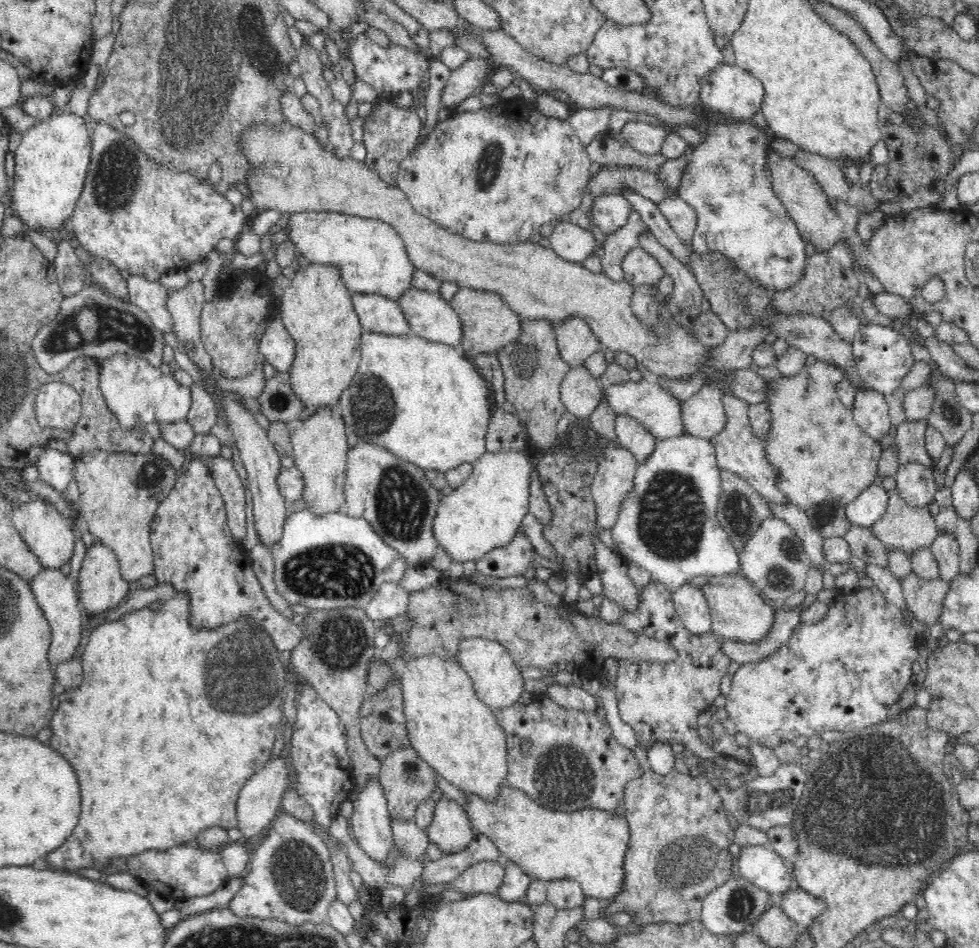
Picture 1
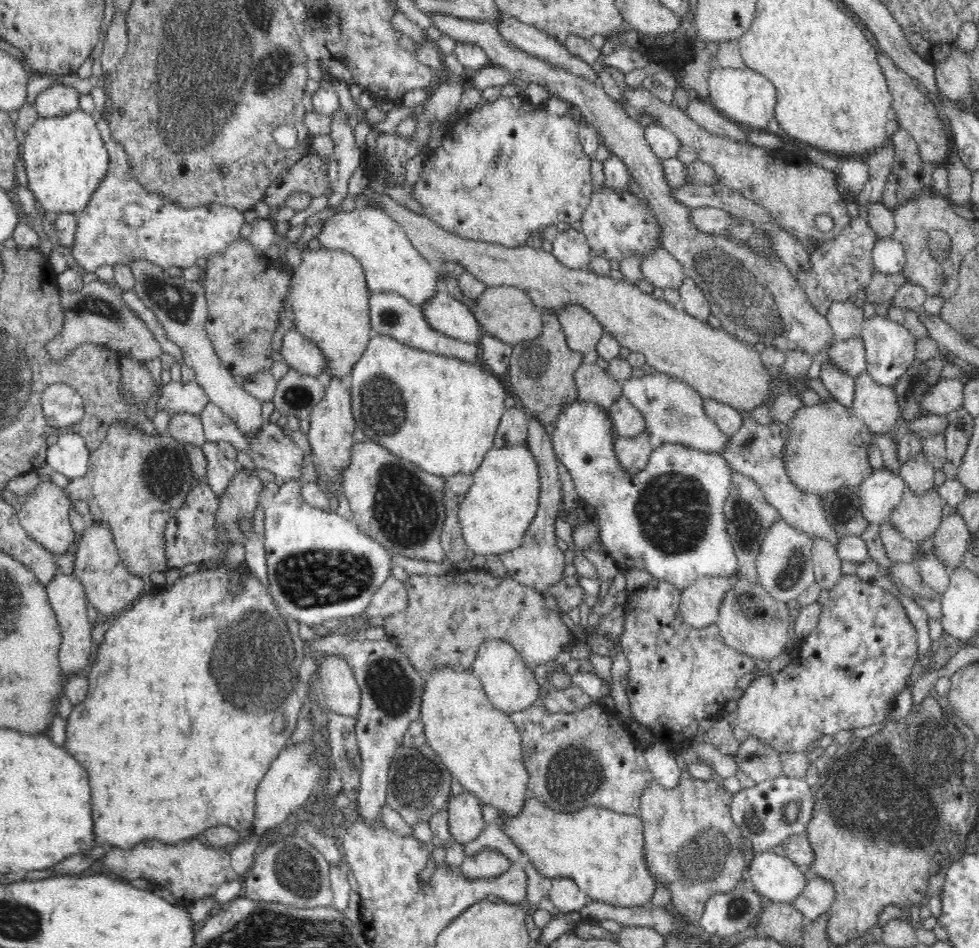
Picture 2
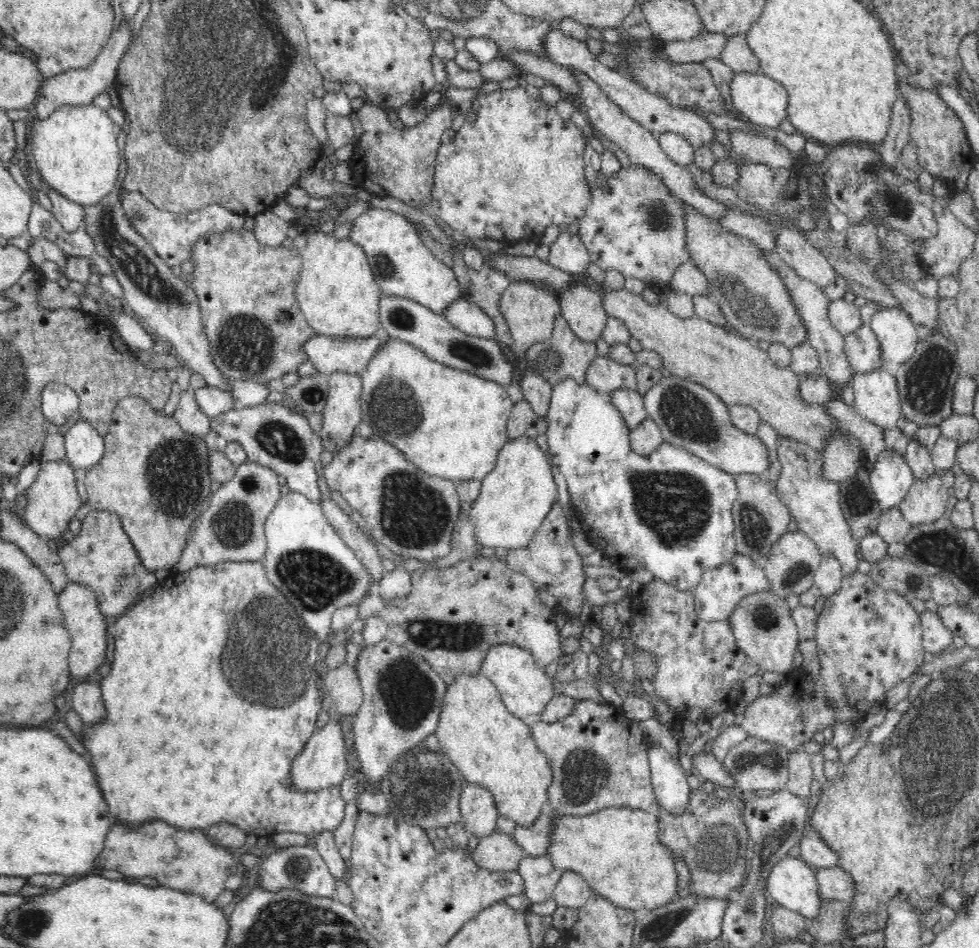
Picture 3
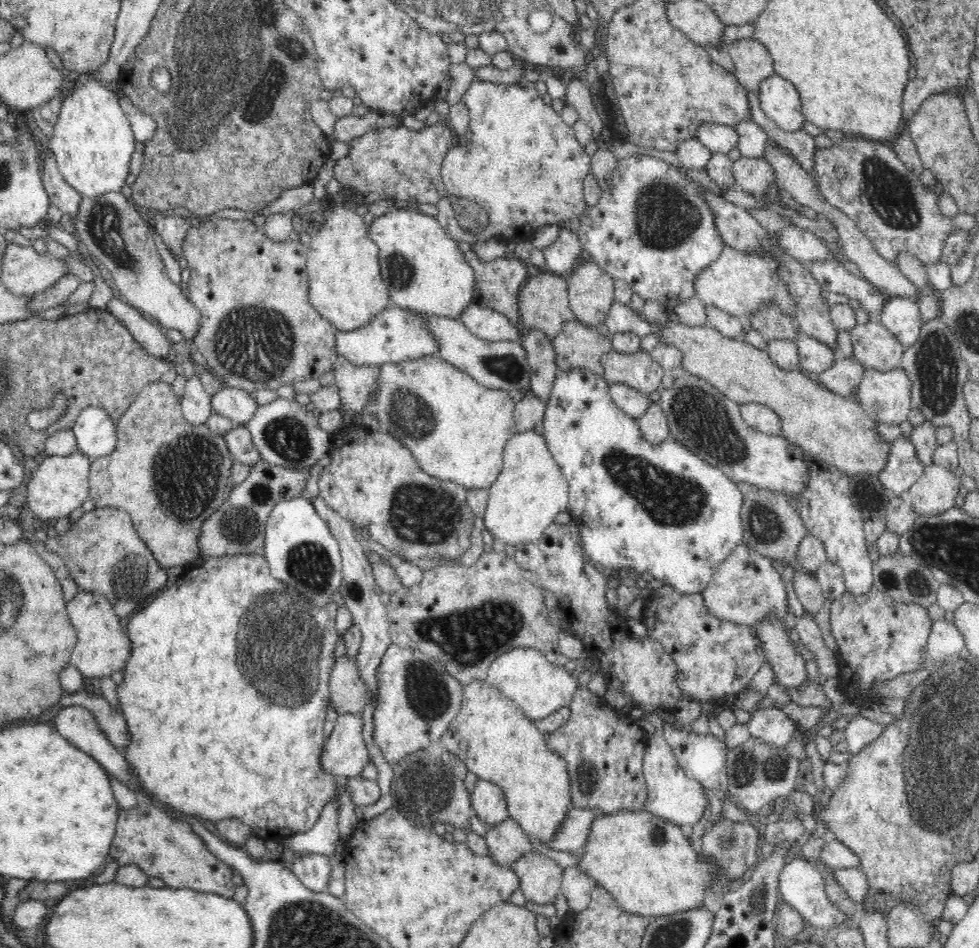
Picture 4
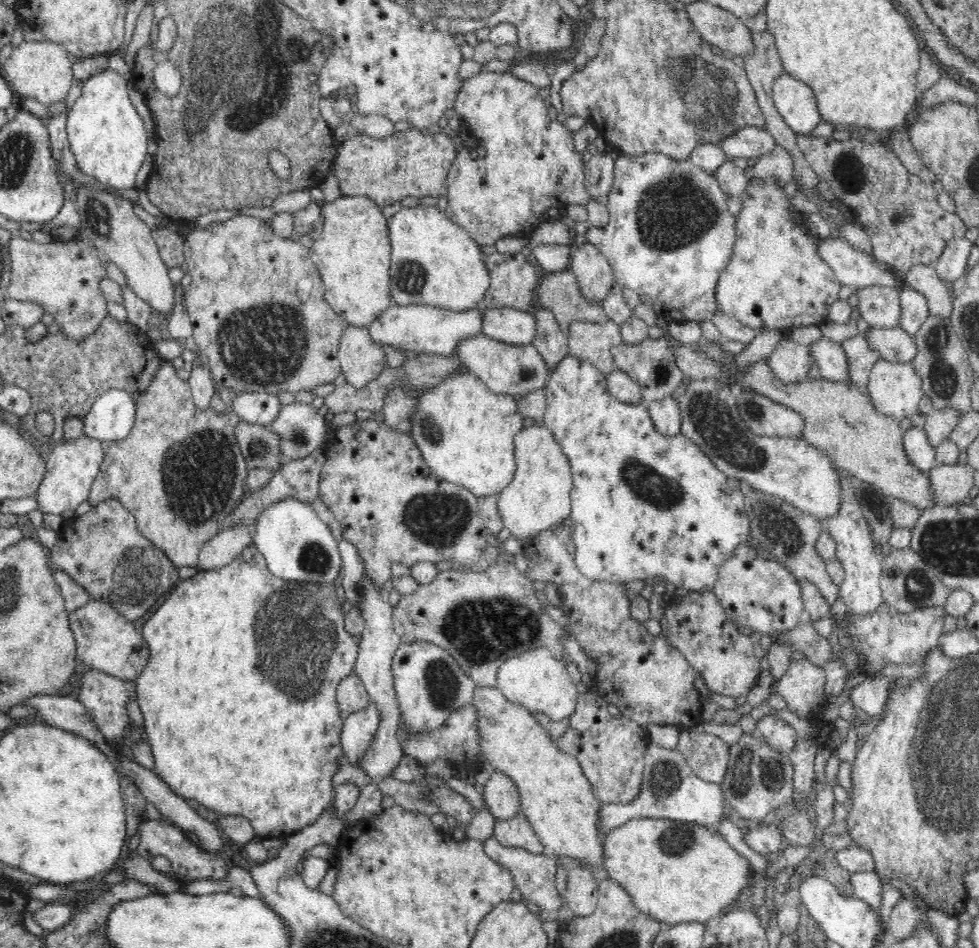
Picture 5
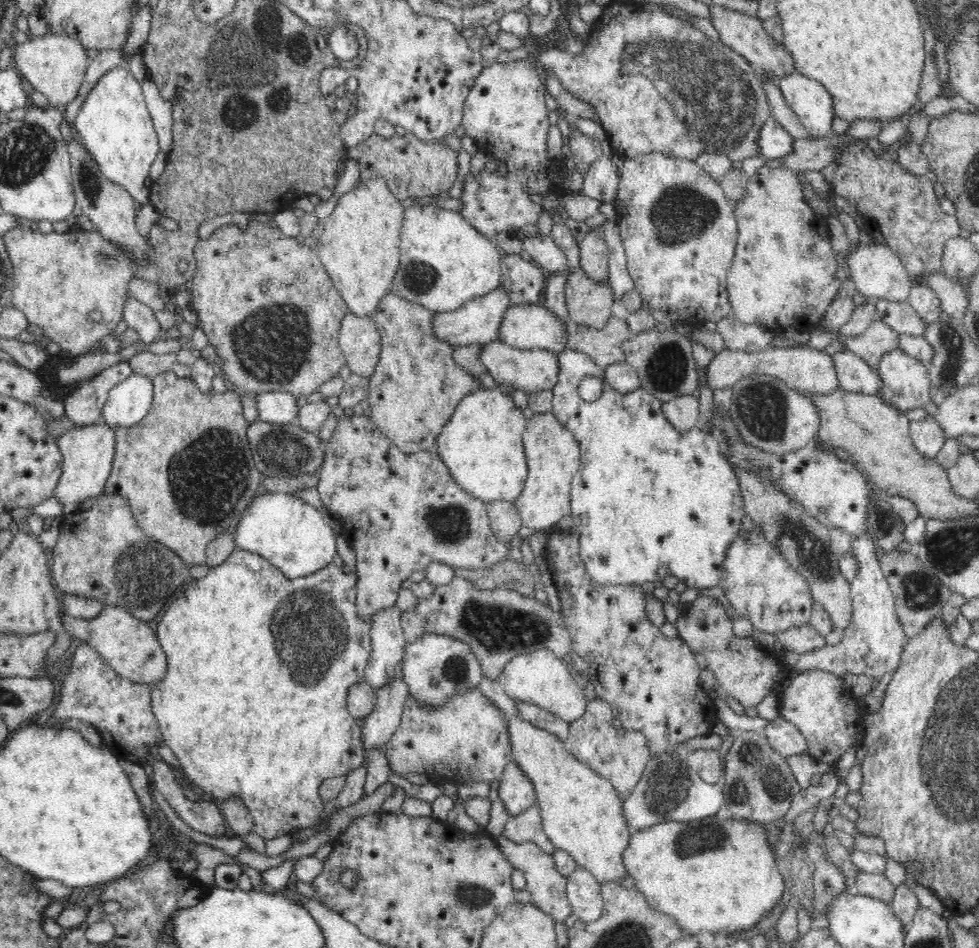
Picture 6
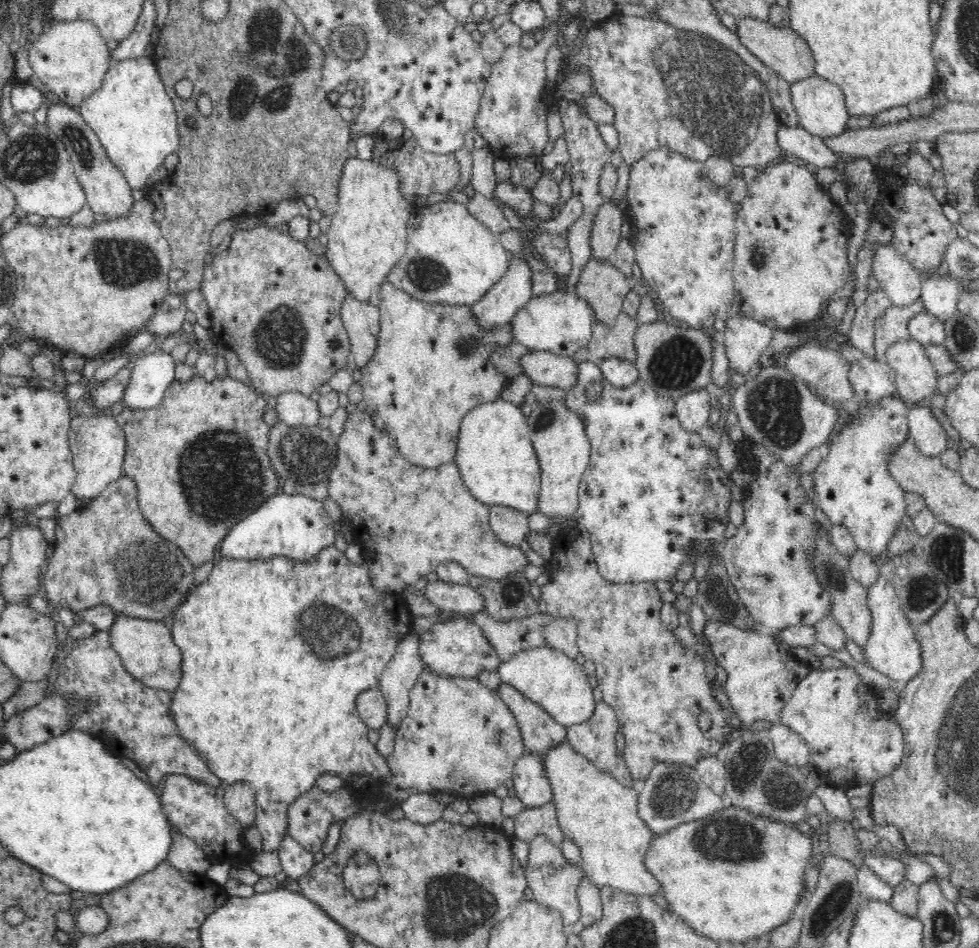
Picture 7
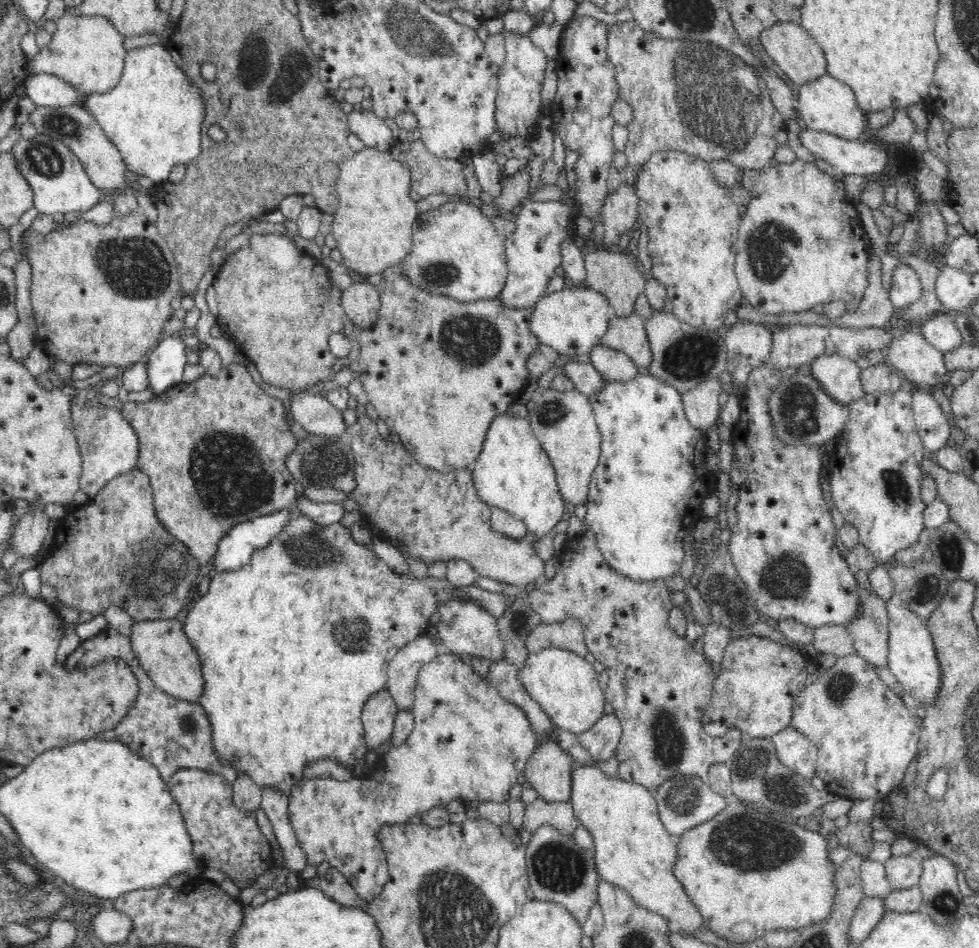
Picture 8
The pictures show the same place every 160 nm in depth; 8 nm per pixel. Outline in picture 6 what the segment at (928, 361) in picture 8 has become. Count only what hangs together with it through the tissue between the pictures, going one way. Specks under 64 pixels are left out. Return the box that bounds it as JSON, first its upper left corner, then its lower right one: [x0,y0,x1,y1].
[877,347,930,412]

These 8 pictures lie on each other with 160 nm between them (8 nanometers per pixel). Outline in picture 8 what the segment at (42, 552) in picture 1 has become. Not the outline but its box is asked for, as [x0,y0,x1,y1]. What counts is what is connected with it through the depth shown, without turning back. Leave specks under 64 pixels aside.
[74,402,139,498]

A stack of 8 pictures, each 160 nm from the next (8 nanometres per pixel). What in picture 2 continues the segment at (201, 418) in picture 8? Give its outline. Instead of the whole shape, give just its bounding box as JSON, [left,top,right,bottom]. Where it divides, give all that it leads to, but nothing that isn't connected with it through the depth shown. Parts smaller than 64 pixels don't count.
[64,424,197,576]

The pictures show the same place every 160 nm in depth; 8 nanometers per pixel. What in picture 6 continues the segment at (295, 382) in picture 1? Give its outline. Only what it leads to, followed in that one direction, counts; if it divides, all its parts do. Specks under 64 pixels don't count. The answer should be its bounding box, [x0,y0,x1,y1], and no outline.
[317,178,405,317]

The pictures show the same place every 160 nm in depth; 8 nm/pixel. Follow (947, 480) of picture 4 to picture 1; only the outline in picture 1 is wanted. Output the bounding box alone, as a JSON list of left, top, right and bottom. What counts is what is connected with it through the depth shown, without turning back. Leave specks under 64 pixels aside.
[870,489,939,556]

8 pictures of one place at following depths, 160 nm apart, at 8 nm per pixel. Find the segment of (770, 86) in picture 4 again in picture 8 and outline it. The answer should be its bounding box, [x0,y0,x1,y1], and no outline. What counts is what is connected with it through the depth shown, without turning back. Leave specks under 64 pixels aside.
[798,74,868,140]

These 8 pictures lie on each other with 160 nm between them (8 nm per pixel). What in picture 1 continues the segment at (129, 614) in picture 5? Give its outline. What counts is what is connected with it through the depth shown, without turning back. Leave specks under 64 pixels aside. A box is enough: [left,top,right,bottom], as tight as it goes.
[79,541,128,614]

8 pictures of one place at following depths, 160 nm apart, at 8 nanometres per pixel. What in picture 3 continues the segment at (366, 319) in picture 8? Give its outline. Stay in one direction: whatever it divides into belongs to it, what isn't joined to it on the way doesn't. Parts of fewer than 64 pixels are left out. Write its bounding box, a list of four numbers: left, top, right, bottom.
[319,372,363,454]

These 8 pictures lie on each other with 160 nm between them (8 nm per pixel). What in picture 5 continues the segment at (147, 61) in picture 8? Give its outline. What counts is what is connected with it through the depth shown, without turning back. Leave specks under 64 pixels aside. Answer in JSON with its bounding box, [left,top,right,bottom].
[66,70,148,190]

